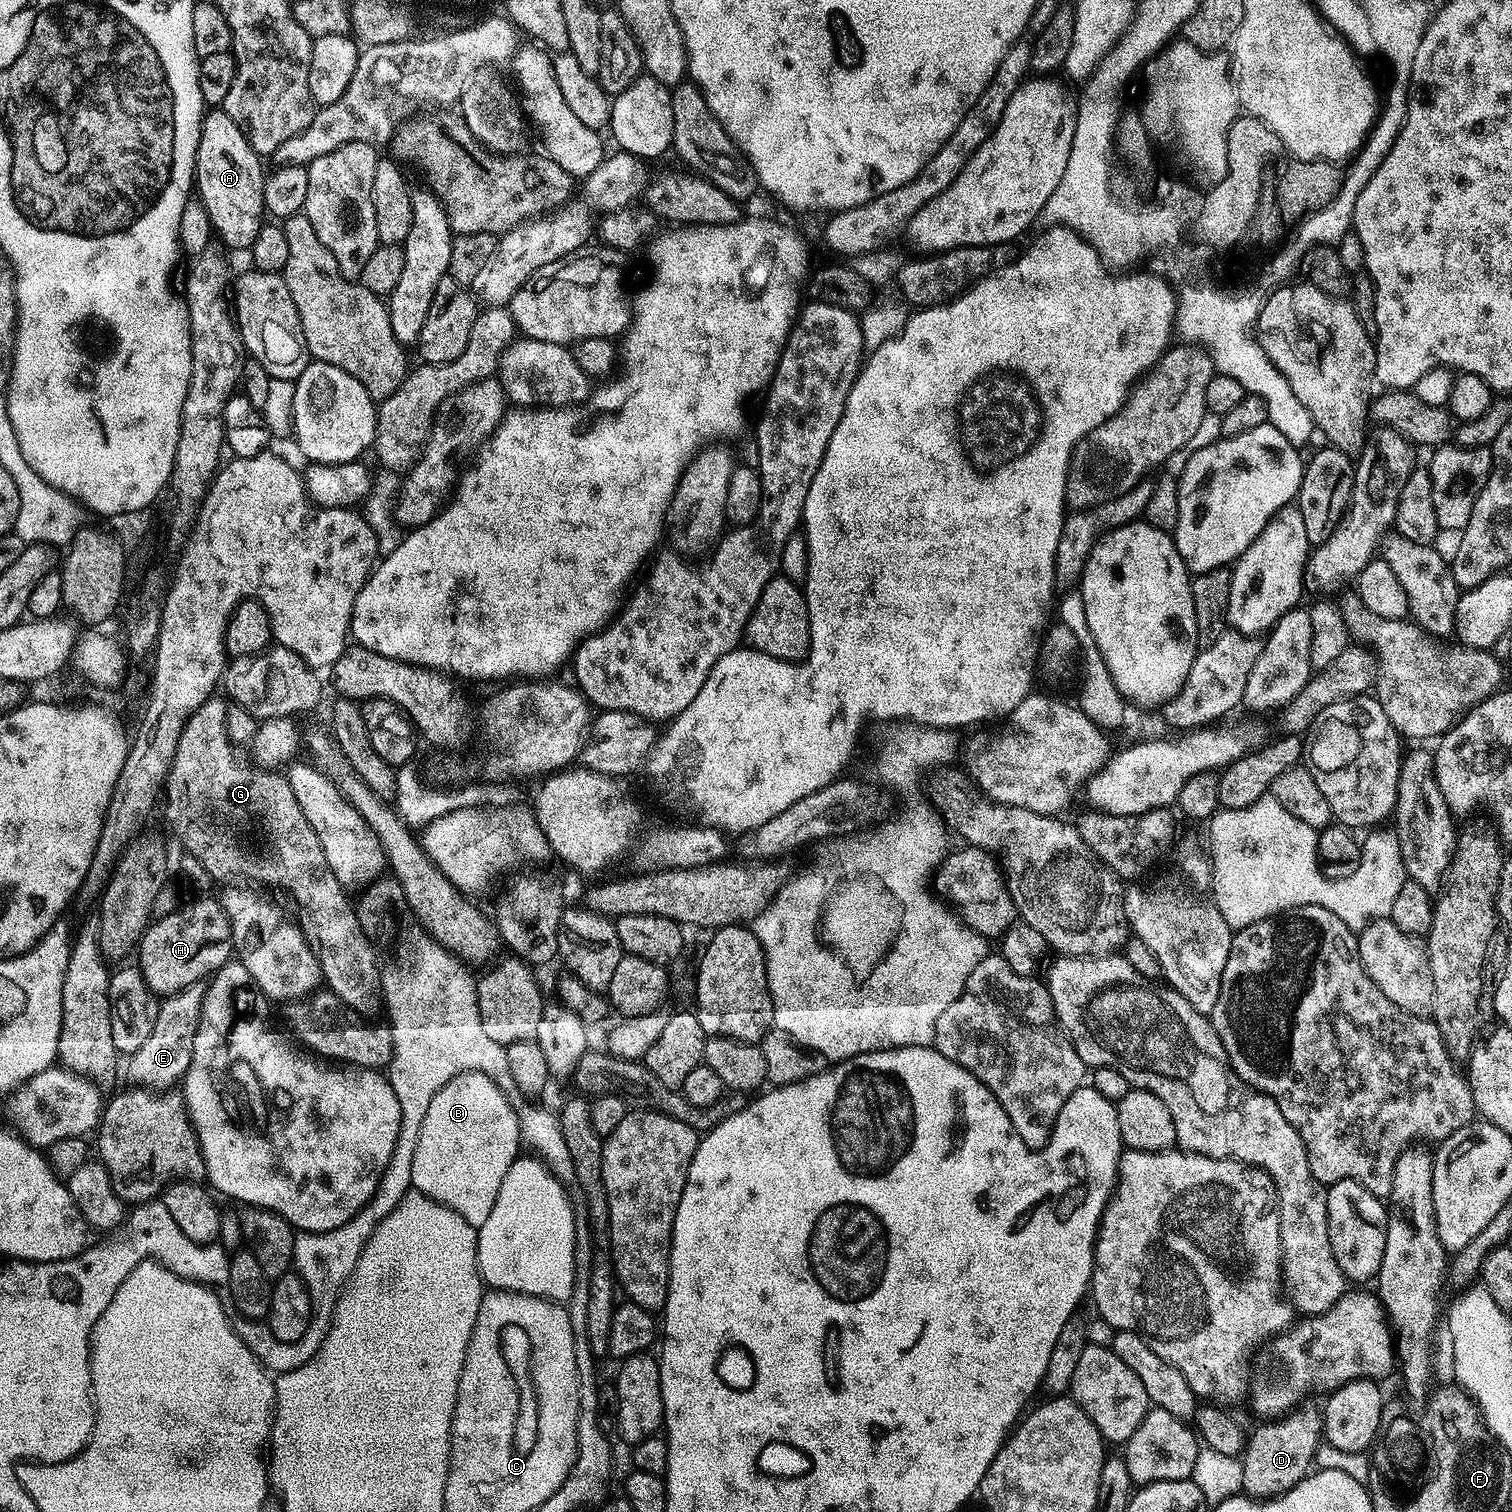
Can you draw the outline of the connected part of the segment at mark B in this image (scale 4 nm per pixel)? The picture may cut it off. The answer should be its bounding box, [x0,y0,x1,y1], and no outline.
[412,1072,521,1230]

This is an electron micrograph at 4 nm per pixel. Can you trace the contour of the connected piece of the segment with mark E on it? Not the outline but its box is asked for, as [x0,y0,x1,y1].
[127,983,205,1090]

